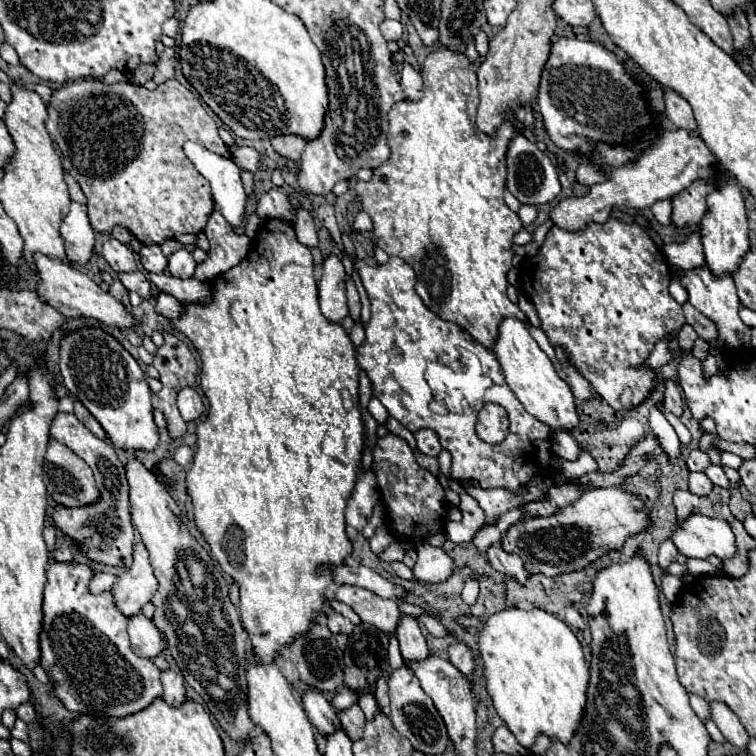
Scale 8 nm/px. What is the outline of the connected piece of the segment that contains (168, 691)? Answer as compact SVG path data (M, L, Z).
M171 668L161 672L163 684L163 700L171 706L181 706L185 702L185 682L183 676Z

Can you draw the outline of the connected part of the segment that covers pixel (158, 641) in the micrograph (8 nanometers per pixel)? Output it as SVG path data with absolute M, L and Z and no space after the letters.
M143 614L129 618L129 640L131 640L131 650L143 658L153 658L161 654L161 650L165 648L163 636L153 626L153 622Z

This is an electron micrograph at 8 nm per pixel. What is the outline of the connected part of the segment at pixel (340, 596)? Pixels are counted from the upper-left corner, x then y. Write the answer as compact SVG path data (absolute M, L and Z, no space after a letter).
M339 586L335 600L347 604L363 622L383 632L393 632L397 626L397 602L391 598L375 596L375 592L365 588Z

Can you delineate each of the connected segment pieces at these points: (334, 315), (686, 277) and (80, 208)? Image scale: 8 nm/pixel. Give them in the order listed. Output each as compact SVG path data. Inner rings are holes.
M335 254L323 260L323 276L319 280L319 302L321 312L331 322L341 322L347 316L345 298L345 268Z
M703 264L703 266L697 266L697 268L685 270L681 274L681 284L683 284L683 288L689 294L689 302L701 314L705 314L707 318L711 318L717 324L717 328L719 328L719 342L721 344L729 344L731 348L745 348L745 346L749 346L751 328L745 326L739 320L737 310L739 310L741 302L739 302L739 296L737 296L737 288L735 288L733 276L715 276L711 272L711 268L707 268L707 264Z
M73 202L69 214L59 226L59 234L65 242L65 254L71 264L85 266L93 256L95 232L87 218L87 206Z

